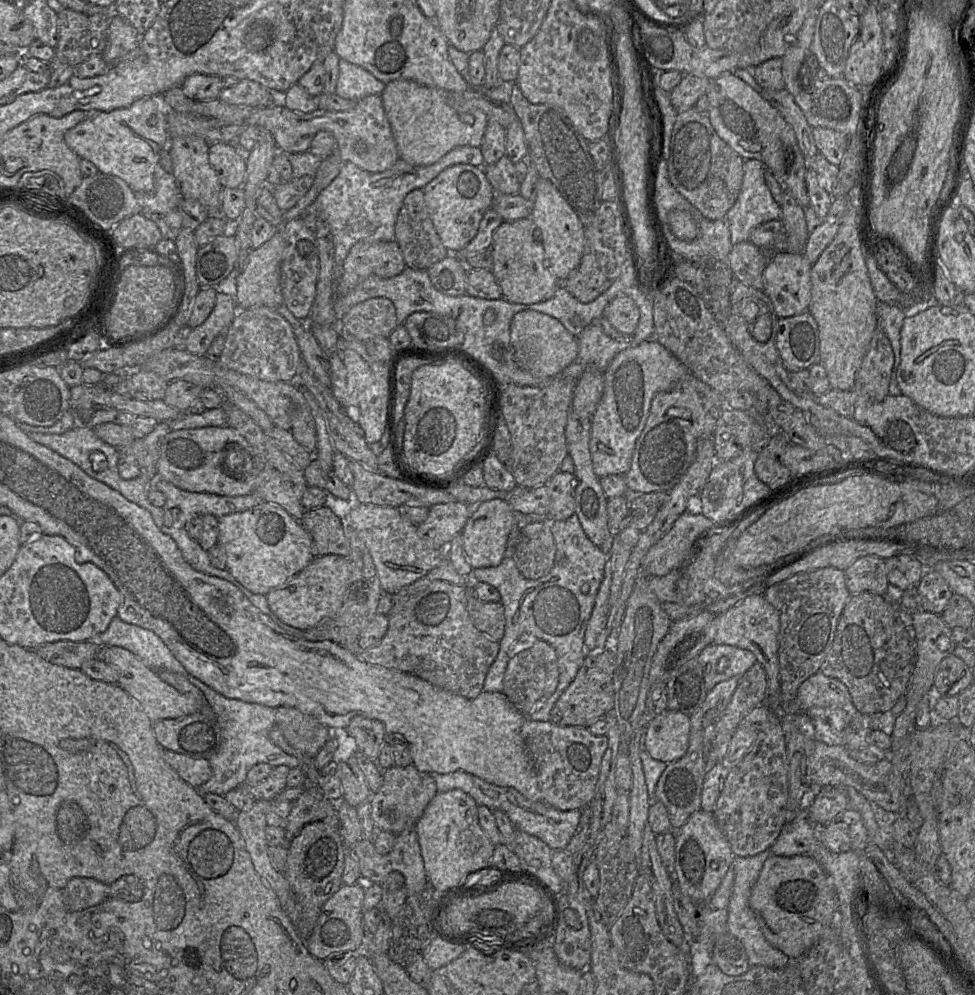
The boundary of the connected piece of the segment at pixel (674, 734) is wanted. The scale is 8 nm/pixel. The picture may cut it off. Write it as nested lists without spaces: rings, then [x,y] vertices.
[[[666,709],[649,723],[645,748],[653,759],[669,764],[686,753],[689,735],[690,716]]]

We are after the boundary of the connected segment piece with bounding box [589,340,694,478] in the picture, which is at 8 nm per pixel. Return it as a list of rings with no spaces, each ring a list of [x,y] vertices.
[[[657,340],[629,346],[613,358],[604,371],[602,398],[591,418],[589,448],[593,470],[598,478],[628,472],[653,397],[672,391],[681,380],[691,377],[694,376],[689,370]]]

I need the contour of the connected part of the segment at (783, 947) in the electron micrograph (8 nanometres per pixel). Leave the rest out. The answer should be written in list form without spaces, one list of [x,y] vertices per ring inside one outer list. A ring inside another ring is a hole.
[[[770,855],[751,889],[749,906],[767,941],[790,959],[796,959],[815,945],[830,927],[838,898],[832,880],[810,856]]]

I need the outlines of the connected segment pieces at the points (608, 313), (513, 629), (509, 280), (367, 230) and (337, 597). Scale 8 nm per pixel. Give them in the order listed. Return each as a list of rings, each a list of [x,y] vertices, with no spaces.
[[[617,296],[605,307],[602,317],[617,331],[630,337],[638,326],[640,311],[631,297]]]
[[[515,513],[515,526],[519,529],[534,522],[547,524],[556,544],[554,567],[547,575],[528,580],[520,573],[513,558],[504,558],[497,567],[473,569],[472,579],[474,582],[487,583],[498,590],[506,618],[504,637],[499,642],[500,650],[486,675],[483,691],[502,692],[509,660],[531,648],[537,641],[543,641],[556,652],[559,683],[552,696],[526,716],[533,721],[546,722],[550,721],[555,703],[572,683],[587,656],[585,633],[604,578],[607,551],[591,542],[575,513],[560,521],[537,514]]]
[[[532,219],[504,221],[493,233],[491,251],[493,273],[502,297],[515,304],[530,305],[553,297],[561,282],[550,272],[541,242],[534,240],[535,225]]]
[[[458,146],[429,166],[413,166],[399,158],[389,169],[368,172],[351,162],[344,162],[339,174],[320,192],[314,201],[318,218],[325,221],[331,232],[336,266],[336,282],[351,247],[359,241],[395,241],[395,223],[406,195],[414,189],[423,189],[444,169],[455,164],[485,165],[480,147]]]
[[[338,555],[314,557],[297,575],[266,596],[272,613],[284,624],[305,631],[325,618],[334,616],[341,608],[351,575],[348,558]]]

